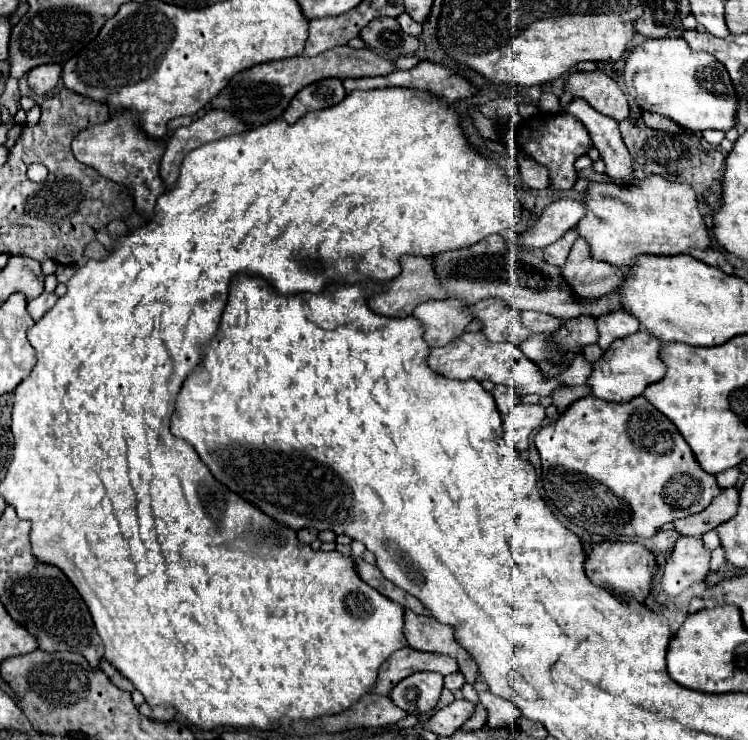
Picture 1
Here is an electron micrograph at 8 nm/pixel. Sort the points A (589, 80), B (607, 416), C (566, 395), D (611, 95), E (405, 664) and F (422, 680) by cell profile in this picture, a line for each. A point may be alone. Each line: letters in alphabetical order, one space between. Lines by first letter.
A D
B
C
E
F

